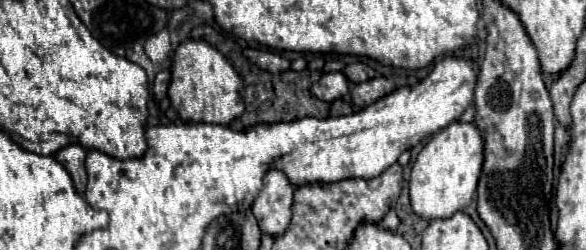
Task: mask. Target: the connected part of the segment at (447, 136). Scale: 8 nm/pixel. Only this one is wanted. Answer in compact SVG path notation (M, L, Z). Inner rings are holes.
M455 121L435 133L417 155L417 161L411 169L409 195L413 211L425 219L445 219L457 211L463 211L477 191L477 181L485 161L483 151L485 137L475 123Z

